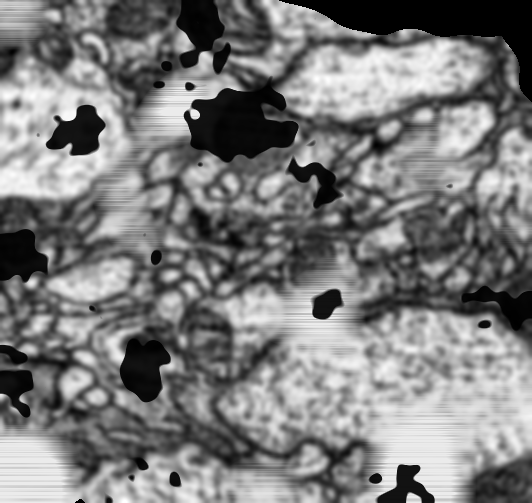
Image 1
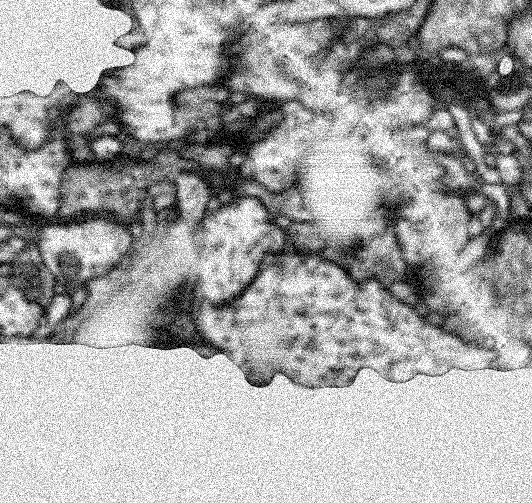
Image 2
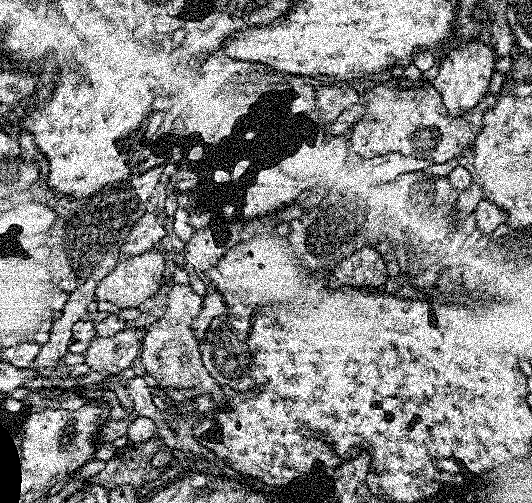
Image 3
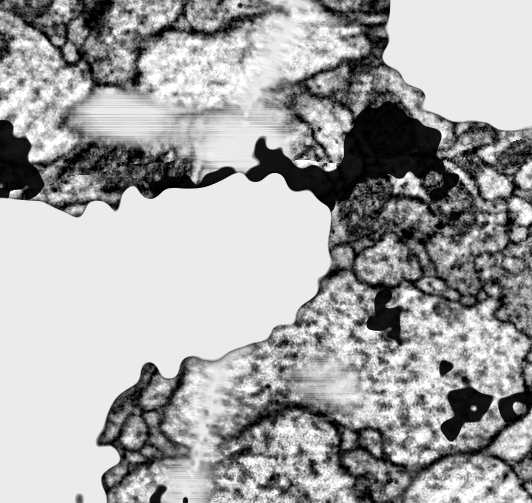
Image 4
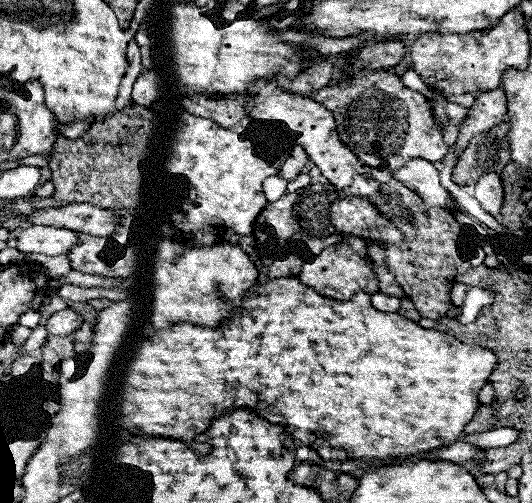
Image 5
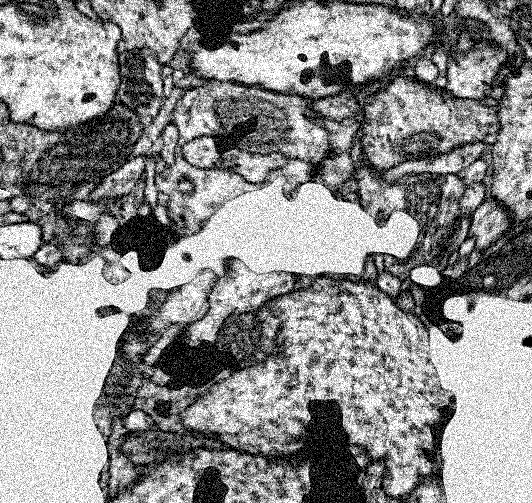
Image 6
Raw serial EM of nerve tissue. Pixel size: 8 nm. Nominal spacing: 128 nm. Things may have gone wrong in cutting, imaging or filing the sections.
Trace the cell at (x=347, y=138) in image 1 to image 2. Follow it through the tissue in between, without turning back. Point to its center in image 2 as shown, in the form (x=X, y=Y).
(x=315, y=37)

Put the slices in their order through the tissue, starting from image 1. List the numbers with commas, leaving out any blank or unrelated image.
1, 3, 6, 4, 5, 2

